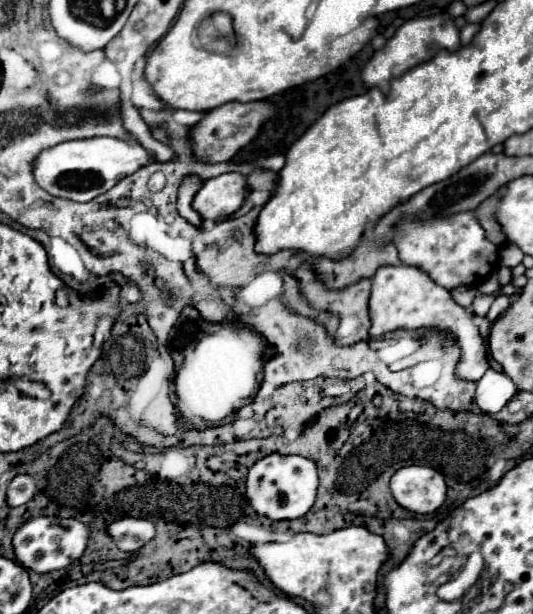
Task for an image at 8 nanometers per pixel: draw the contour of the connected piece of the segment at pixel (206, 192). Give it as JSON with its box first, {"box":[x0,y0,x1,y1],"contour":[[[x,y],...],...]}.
{"box":[194,173,246,221],"contour":[[[224,173],[212,177],[194,197],[194,209],[202,219],[218,221],[230,217],[238,211],[246,199],[246,175],[242,173]]]}

